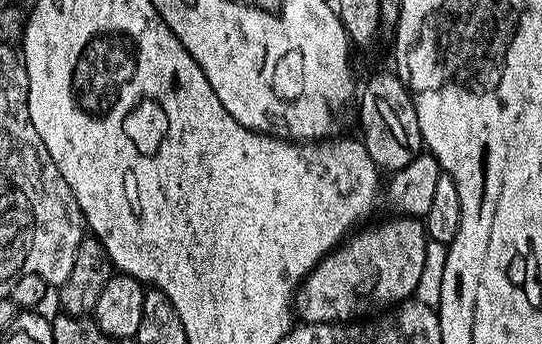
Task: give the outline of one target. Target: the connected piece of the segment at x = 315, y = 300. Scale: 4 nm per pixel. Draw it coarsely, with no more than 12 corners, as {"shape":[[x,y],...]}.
{"shape":[[425,225],[354,231],[295,293],[304,323],[369,318],[414,295]]}

